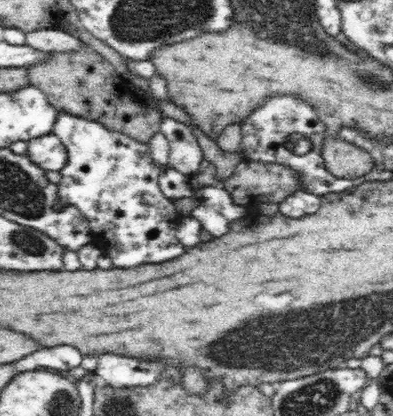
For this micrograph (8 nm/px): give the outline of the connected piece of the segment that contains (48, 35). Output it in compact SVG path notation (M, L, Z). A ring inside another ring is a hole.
M58 28L25 32L25 43L42 52L69 53L81 49L84 43L69 32Z

